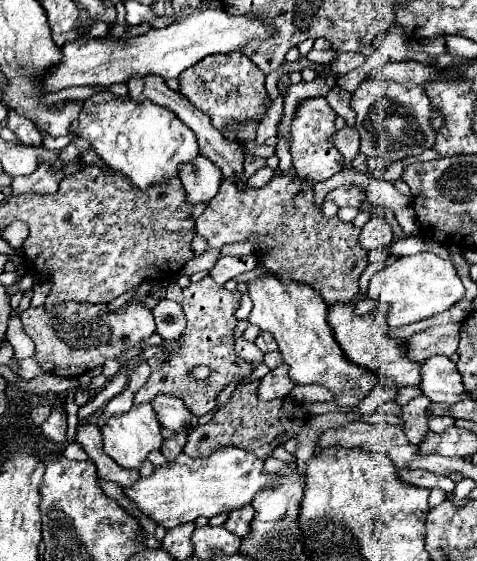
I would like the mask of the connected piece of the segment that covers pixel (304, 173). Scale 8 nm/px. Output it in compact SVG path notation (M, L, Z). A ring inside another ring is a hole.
M312 98L304 100L298 110L296 118L292 122L292 144L290 144L290 154L292 154L292 164L296 168L296 174L302 176L304 180L310 182L320 182L336 174L336 168L340 168L340 152L328 144L328 136L334 132L334 118L336 112L328 106L326 98Z

